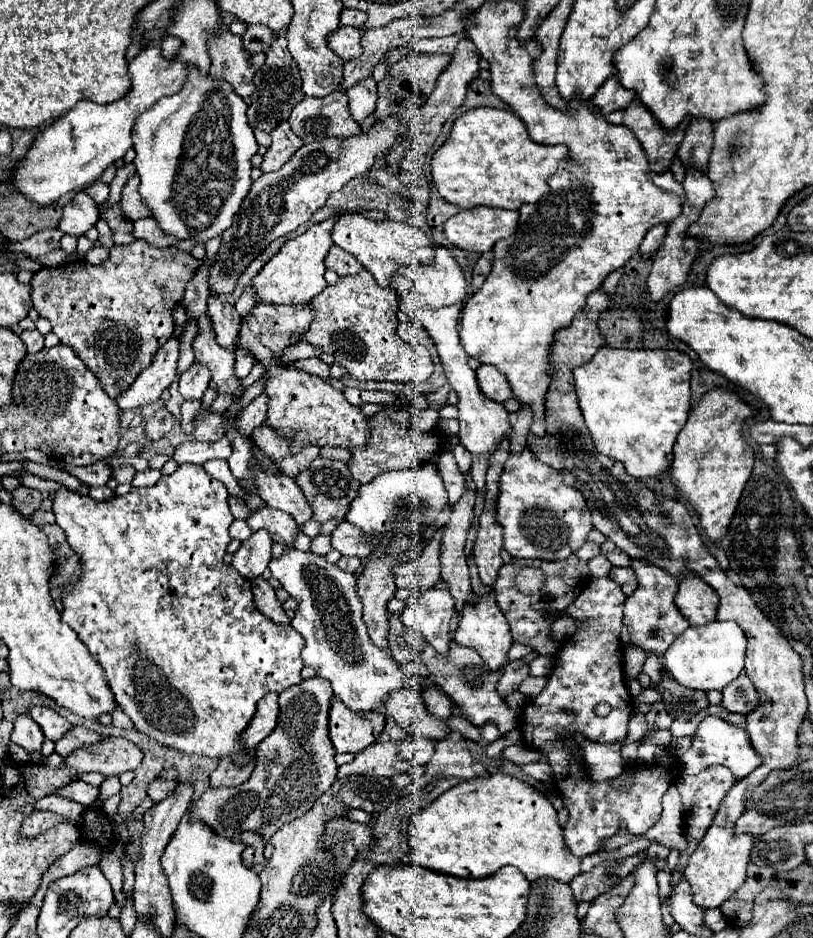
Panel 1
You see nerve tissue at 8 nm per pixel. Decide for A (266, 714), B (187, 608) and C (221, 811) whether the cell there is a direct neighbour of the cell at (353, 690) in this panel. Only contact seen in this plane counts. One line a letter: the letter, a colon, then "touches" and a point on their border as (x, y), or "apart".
A: apart
B: touches (304, 642)
C: touches (327, 683)

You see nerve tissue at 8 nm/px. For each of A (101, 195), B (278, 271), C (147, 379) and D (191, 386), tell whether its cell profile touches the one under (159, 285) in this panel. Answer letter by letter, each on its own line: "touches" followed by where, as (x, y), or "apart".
A: apart
B: apart
C: touches (145, 368)
D: apart

